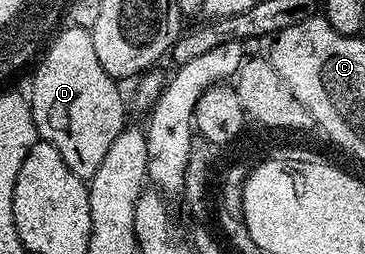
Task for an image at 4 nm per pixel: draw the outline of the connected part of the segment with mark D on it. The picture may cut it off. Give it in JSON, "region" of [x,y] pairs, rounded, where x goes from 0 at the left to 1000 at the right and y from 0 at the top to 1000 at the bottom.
{"region":[[[189,94],[181,106],[156,154],[148,146],[132,169],[134,201],[123,197],[110,217],[112,248],[90,291],[90,343],[74,354],[74,382],[79,417],[90,429],[90,484],[104,547],[162,583],[162,614],[173,614],[184,661],[195,661],[205,693],[241,709],[260,693],[260,677],[271,677],[271,654],[282,646],[304,567],[315,567],[334,512],[345,508],[342,402],[332,390],[329,346],[321,343],[329,335],[288,280],[282,252],[271,252],[271,220],[260,220],[252,130],[222,102]]]}

